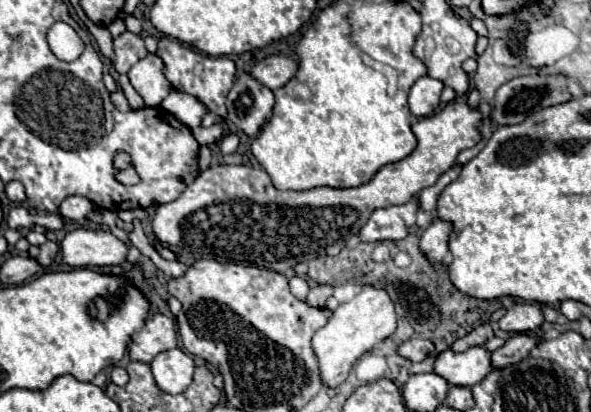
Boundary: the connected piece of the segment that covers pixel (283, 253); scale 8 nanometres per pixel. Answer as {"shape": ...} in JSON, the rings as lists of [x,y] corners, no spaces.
{"shape":[[[459,100],[449,102],[437,114],[413,124],[417,148],[409,156],[383,166],[359,188],[319,186],[303,192],[281,192],[273,186],[265,170],[219,164],[201,172],[177,200],[159,204],[151,216],[151,226],[157,240],[163,244],[177,248],[187,246],[199,256],[219,256],[285,272],[297,262],[339,254],[347,236],[357,234],[373,210],[405,204],[423,188],[433,186],[437,178],[455,164],[461,150],[473,148],[481,140],[477,130],[479,122],[487,122],[481,110],[471,110]]]}

